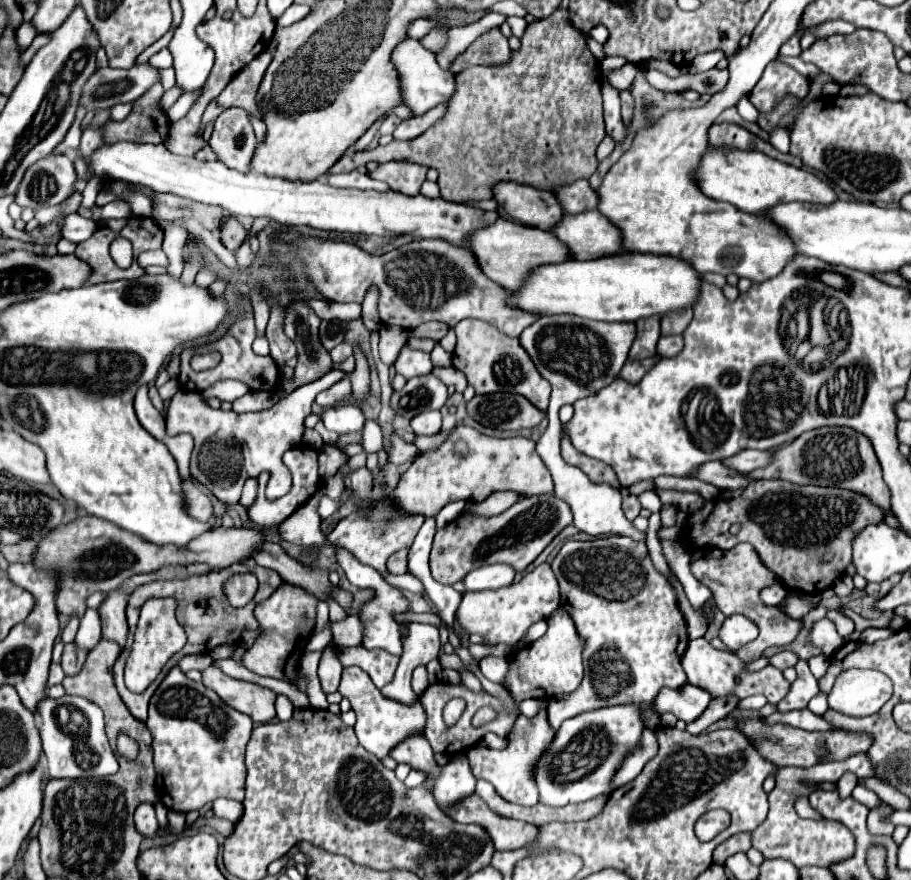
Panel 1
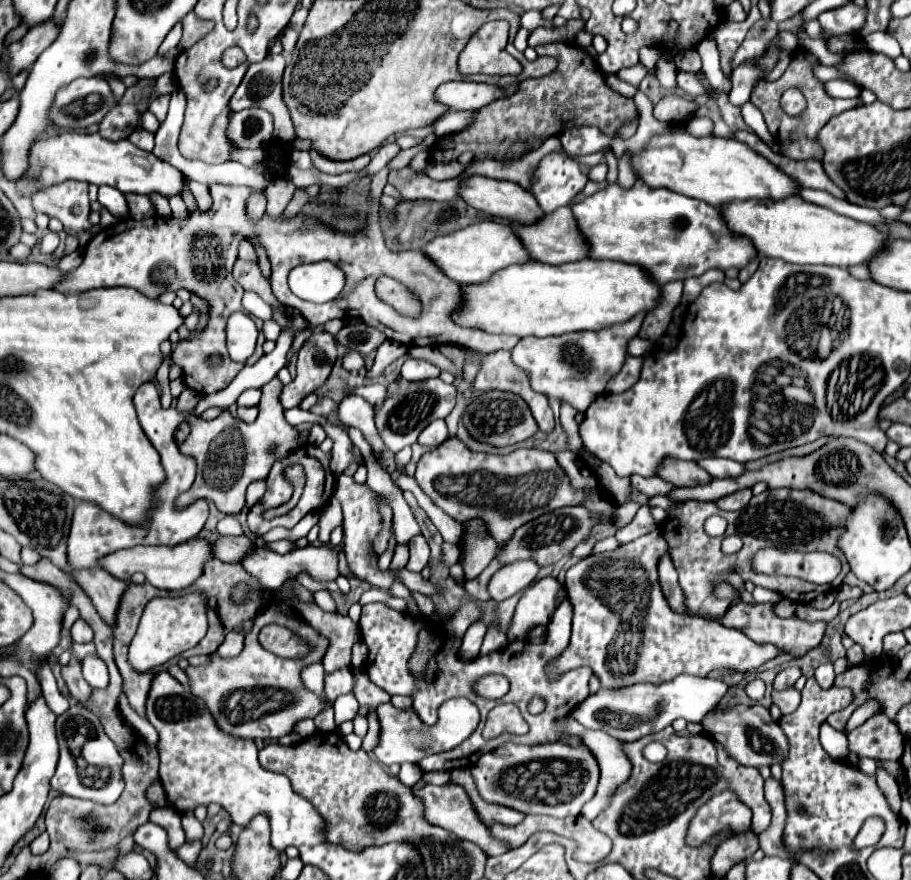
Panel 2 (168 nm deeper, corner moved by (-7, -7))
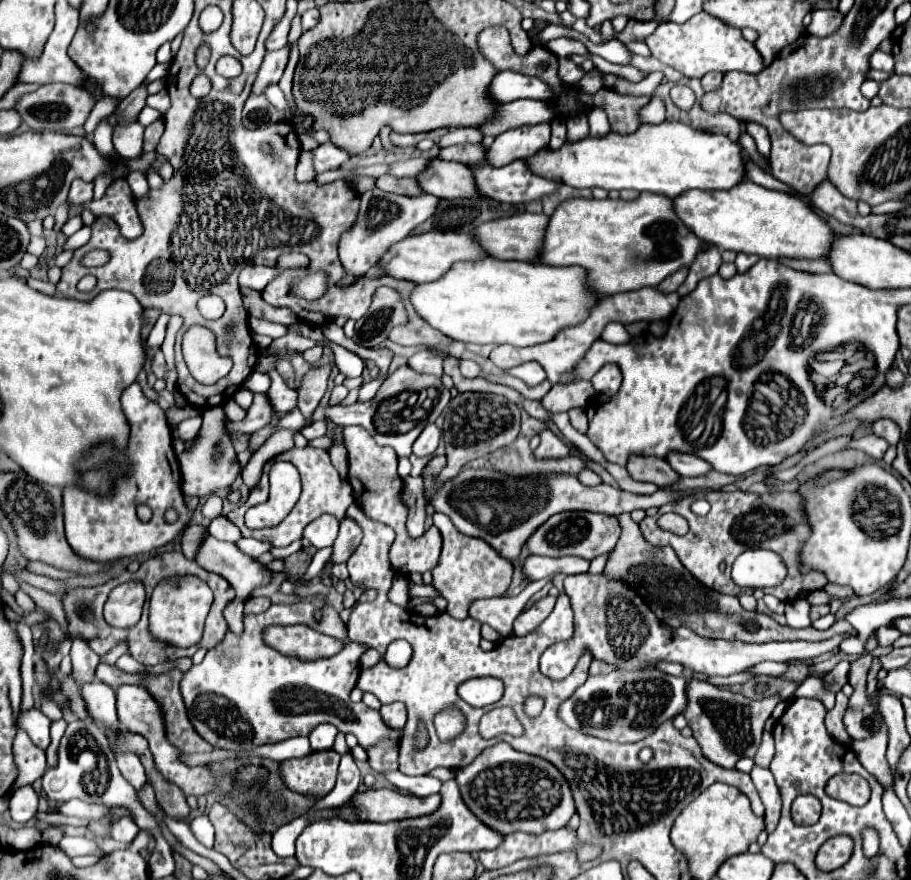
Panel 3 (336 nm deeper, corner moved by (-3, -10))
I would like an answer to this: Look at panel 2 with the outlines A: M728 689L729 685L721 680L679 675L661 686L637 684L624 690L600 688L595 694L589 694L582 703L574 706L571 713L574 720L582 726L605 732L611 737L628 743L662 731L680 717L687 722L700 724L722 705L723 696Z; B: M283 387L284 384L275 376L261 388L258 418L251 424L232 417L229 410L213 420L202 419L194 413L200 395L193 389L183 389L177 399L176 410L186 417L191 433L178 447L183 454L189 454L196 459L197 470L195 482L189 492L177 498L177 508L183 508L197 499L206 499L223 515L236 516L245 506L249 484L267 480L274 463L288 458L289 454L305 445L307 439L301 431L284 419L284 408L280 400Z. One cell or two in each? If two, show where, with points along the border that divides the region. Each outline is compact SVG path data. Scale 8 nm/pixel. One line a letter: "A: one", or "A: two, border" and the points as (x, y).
A: one
B: one

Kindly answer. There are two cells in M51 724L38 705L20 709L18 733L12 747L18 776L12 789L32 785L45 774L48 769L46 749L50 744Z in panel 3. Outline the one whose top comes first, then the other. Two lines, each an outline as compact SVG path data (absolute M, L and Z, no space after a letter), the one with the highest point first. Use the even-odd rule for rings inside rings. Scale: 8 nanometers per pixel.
M38 705L28 709L20 709L17 727L24 730L35 746L46 751L50 744L51 721L46 714L38 708Z
M18 729L12 750L18 769L18 776L12 789L32 785L36 780L42 778L48 769L46 751L35 746L24 730Z

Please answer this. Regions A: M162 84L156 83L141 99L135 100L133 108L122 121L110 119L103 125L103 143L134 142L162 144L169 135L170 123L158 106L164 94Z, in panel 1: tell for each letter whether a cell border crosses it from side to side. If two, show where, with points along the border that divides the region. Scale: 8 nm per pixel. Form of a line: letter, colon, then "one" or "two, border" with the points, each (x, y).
A: one

